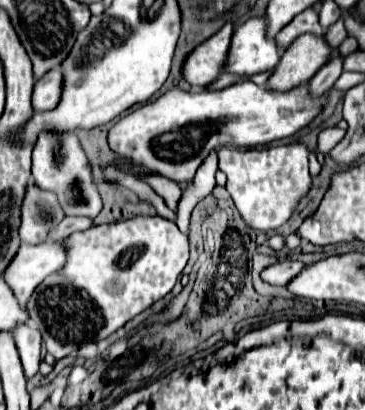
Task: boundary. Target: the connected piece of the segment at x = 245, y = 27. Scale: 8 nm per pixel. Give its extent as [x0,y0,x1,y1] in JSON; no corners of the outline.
[221,18,281,76]

